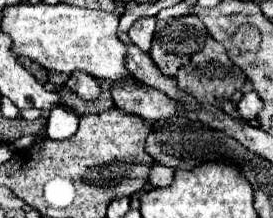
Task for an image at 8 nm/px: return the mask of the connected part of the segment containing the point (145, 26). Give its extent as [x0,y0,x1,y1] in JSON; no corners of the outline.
[129,17,157,53]

